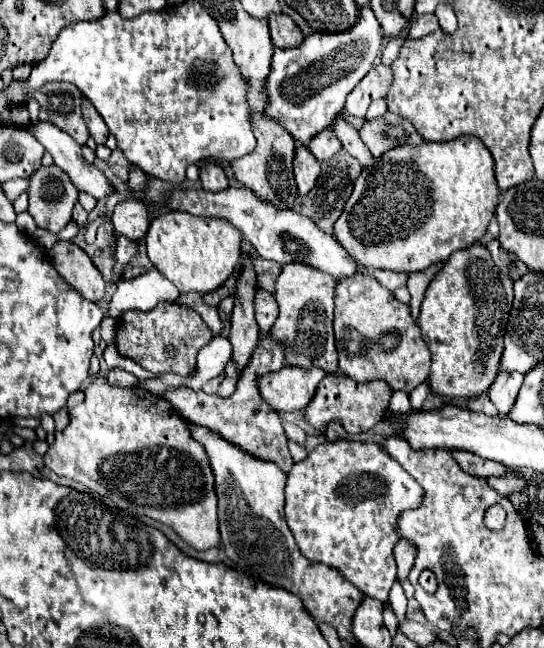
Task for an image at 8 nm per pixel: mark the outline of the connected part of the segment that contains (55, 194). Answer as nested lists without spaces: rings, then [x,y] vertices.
[[[40,167],[28,179],[28,213],[36,225],[58,233],[72,219],[72,209],[78,201],[78,189],[60,167]]]

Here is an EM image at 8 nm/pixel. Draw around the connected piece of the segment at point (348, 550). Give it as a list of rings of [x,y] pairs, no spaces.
[[[346,437],[336,443],[320,443],[302,463],[296,463],[290,469],[284,513],[288,527],[308,561],[334,567],[366,597],[388,601],[390,587],[396,581],[396,563],[392,559],[392,549],[398,543],[396,517],[406,509],[418,507],[420,499],[422,491],[418,483],[388,453],[384,453],[380,443]]]

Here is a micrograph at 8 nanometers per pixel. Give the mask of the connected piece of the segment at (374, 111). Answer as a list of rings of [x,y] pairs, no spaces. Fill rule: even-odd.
[[[378,99],[378,101],[374,101],[374,103],[370,105],[370,109],[368,109],[368,113],[366,113],[366,121],[376,119],[376,117],[382,117],[386,111],[388,111],[386,101],[384,101],[384,99]]]

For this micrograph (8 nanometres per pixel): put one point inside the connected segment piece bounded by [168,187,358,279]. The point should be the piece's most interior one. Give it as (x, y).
(284, 236)

